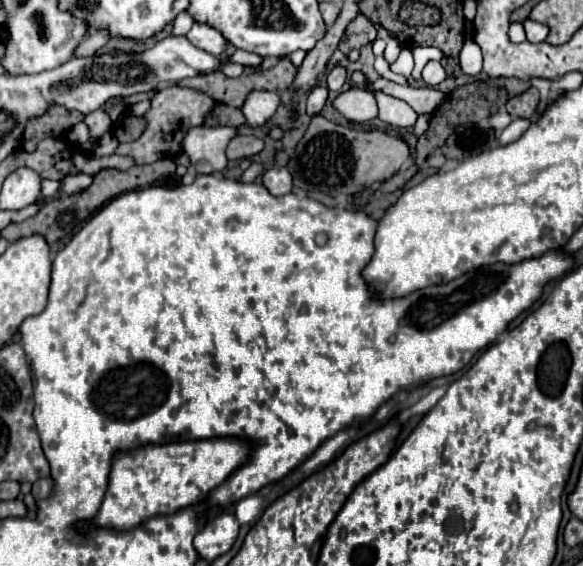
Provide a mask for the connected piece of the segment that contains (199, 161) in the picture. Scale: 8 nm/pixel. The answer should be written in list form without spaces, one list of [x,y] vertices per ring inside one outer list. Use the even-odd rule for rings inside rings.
[[[191,128],[185,136],[185,152],[197,174],[221,172],[227,166],[225,148],[231,138],[239,134],[237,128]]]

